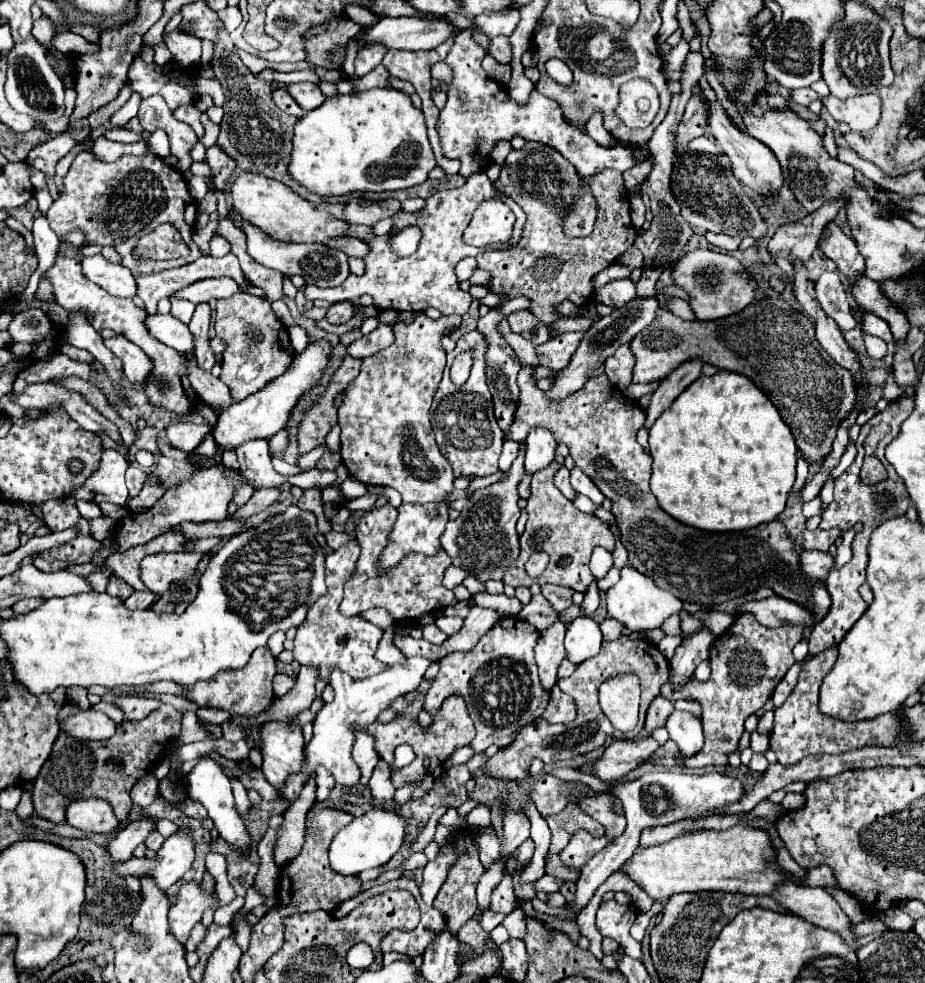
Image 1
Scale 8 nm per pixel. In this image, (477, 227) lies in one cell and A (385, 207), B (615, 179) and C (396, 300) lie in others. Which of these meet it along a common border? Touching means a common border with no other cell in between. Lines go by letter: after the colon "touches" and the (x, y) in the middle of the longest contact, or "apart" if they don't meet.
A: apart
B: touches (496, 247)
C: touches (474, 212)

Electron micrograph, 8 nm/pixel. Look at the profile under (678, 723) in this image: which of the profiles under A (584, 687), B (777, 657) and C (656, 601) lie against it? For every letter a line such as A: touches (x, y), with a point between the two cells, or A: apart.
A: apart
B: touches (699, 749)
C: apart

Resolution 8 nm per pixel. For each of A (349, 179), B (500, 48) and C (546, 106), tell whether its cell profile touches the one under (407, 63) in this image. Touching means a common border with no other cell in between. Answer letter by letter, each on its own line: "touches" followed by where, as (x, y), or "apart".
A: touches (428, 137)
B: apart
C: touches (441, 145)

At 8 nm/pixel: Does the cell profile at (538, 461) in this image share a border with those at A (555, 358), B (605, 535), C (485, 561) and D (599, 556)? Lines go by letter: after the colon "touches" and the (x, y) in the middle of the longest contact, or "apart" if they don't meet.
A: apart
B: touches (545, 467)
C: touches (524, 457)
D: apart

